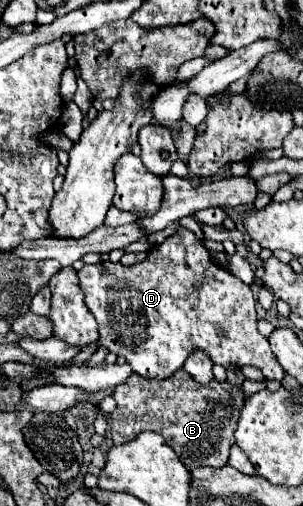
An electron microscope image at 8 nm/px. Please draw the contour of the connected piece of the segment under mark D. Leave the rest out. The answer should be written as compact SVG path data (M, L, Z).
M186 227L178 229L162 245L152 247L142 263L124 267L120 263L100 261L96 265L84 265L78 271L78 279L80 289L84 291L86 307L98 321L98 345L124 357L132 371L144 379L172 377L178 369L182 369L184 361L194 351L204 351L214 365L222 365L226 369L252 365L258 367L266 379L282 381L284 377L284 369L274 357L268 339L256 329L256 311L250 285L214 263L200 239Z

